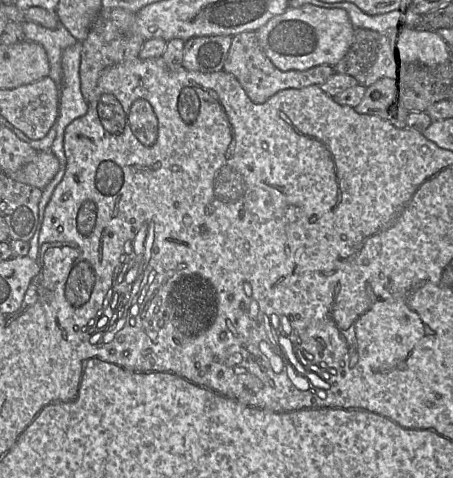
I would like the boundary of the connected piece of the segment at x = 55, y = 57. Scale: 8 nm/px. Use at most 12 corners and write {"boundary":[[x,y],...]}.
{"boundary":[[59,22],[22,23],[24,40],[41,45],[59,87],[62,53],[77,40]]}

